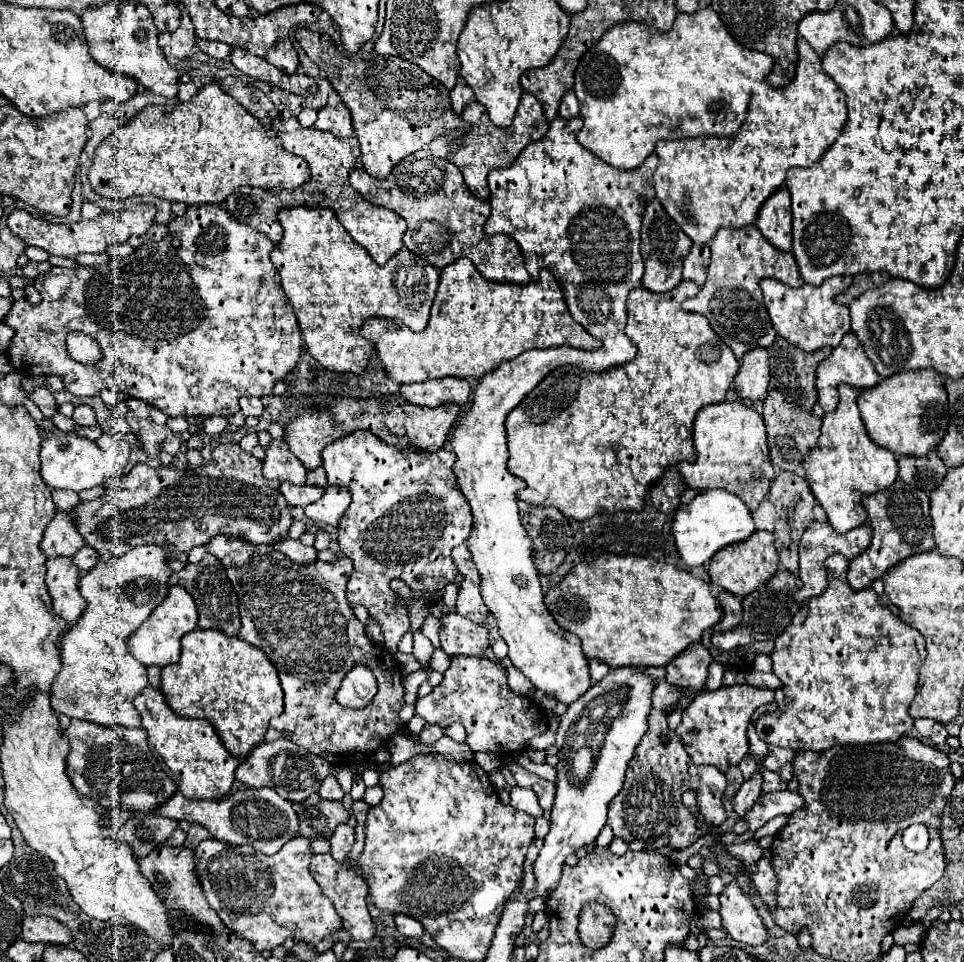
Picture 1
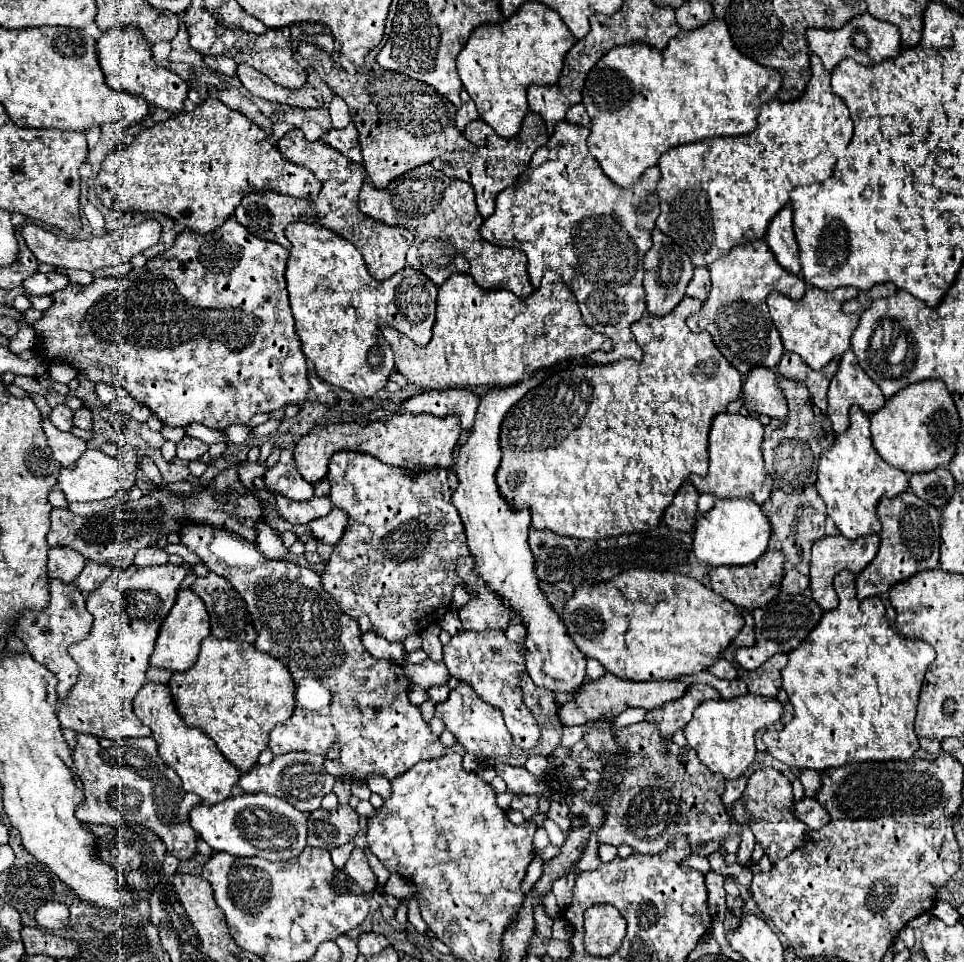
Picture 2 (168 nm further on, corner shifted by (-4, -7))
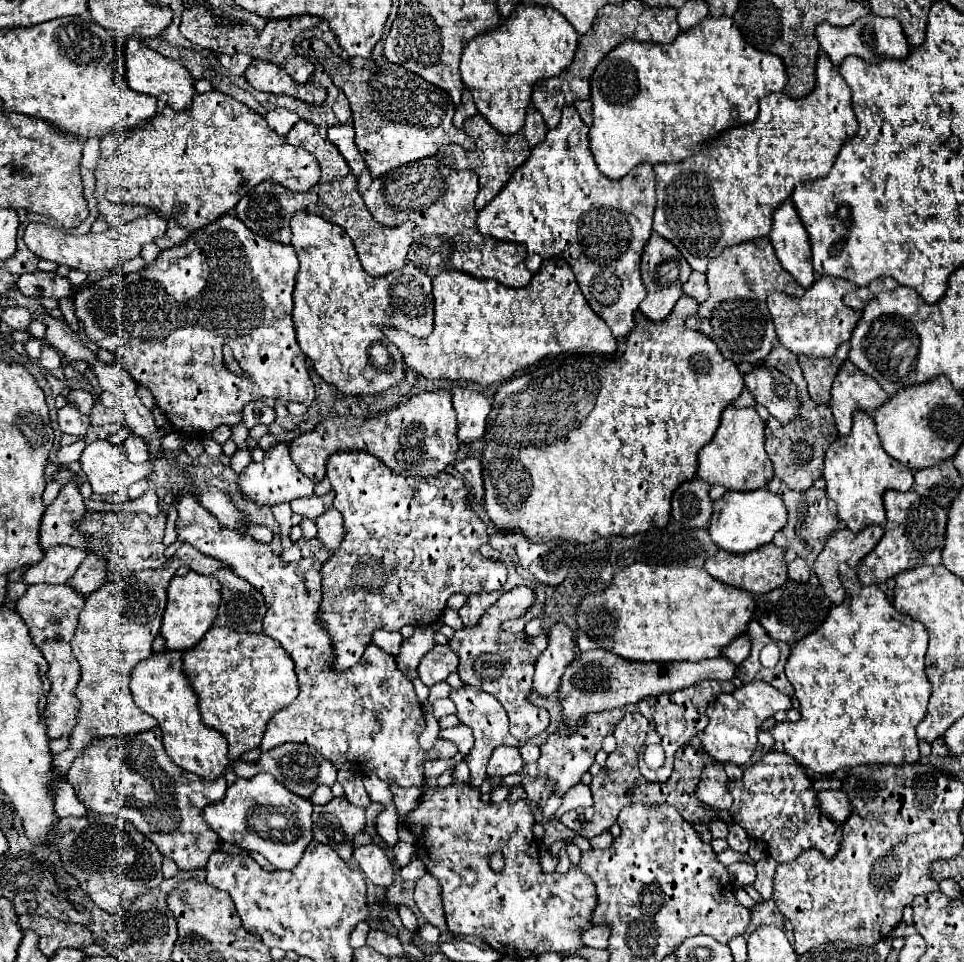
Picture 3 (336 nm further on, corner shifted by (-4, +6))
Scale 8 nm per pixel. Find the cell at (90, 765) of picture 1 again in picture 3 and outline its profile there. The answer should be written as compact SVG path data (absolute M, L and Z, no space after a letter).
M159 728L141 734L101 738L101 742L85 746L85 754L73 760L65 780L89 810L133 822L137 830L153 840L165 856L171 856L179 868L203 868L209 856L219 850L221 840L203 822L201 812L207 804L225 796L227 782L223 776L205 780L173 764L161 744Z

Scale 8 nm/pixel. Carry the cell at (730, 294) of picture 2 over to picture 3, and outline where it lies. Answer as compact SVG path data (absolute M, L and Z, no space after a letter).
M769 238L741 242L729 250L723 250L721 256L709 260L707 280L709 298L699 304L695 316L687 318L687 326L707 334L717 344L721 354L741 368L761 362L777 342L775 326L765 304L767 294L785 292L791 296L801 296L805 292L805 288L801 288L795 278L783 270Z

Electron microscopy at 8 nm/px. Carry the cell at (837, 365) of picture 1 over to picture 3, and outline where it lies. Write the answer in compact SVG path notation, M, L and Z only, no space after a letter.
M845 362L837 372L831 388L831 410L837 422L839 434L851 432L851 414L853 410L871 412L879 408L889 396L881 386L869 378L863 370L857 370L853 362Z

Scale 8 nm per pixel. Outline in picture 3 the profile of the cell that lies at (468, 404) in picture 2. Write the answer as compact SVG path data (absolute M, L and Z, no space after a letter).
M453 386L453 406L457 410L457 422L459 422L459 442L473 444L481 442L485 434L485 418L491 410L491 400L483 392L475 392L471 388Z

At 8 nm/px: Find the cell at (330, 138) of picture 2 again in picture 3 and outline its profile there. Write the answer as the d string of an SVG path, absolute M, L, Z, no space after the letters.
M345 122L345 124L337 124L337 126L331 126L327 130L327 138L339 148L339 152L343 154L343 158L347 160L347 164L351 166L353 174L359 176L361 170L365 168L365 160L363 156L359 154L357 146L355 146L355 132L353 132L353 122Z

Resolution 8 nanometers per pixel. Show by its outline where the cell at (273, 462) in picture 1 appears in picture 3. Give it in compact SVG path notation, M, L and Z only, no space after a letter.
M277 442L271 450L267 450L265 458L261 462L251 462L239 476L239 488L243 496L259 502L259 504L281 504L291 502L295 498L311 496L315 490L315 482L299 472L295 462L289 456L289 446L285 442Z

